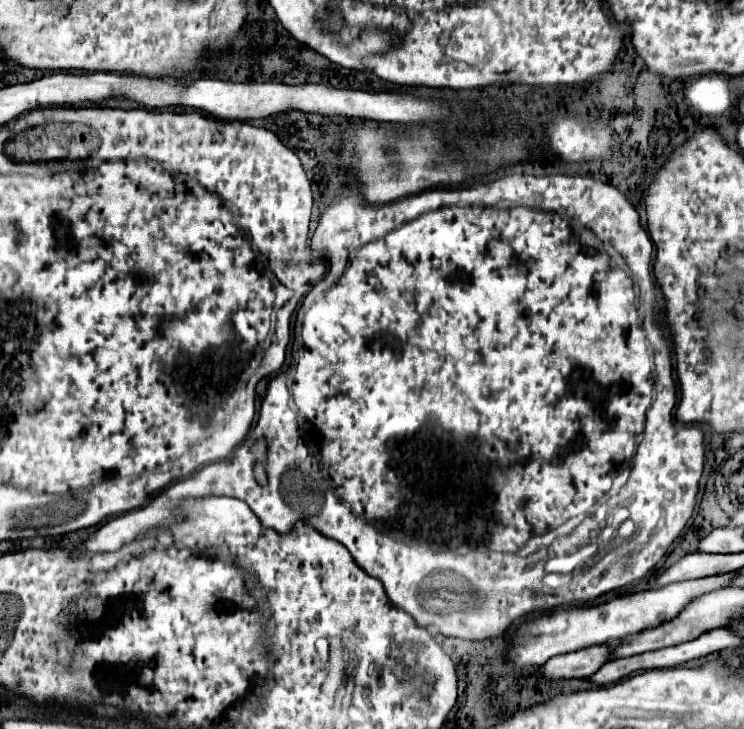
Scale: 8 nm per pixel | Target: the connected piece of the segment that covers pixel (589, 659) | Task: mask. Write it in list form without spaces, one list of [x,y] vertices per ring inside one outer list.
[[[595,645],[551,657],[539,671],[545,679],[585,679],[591,677],[603,663],[607,663],[607,645]]]

